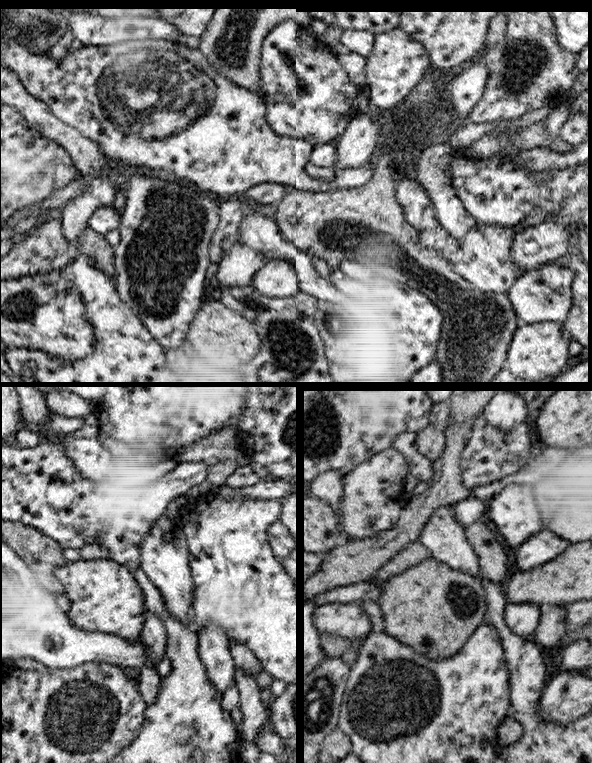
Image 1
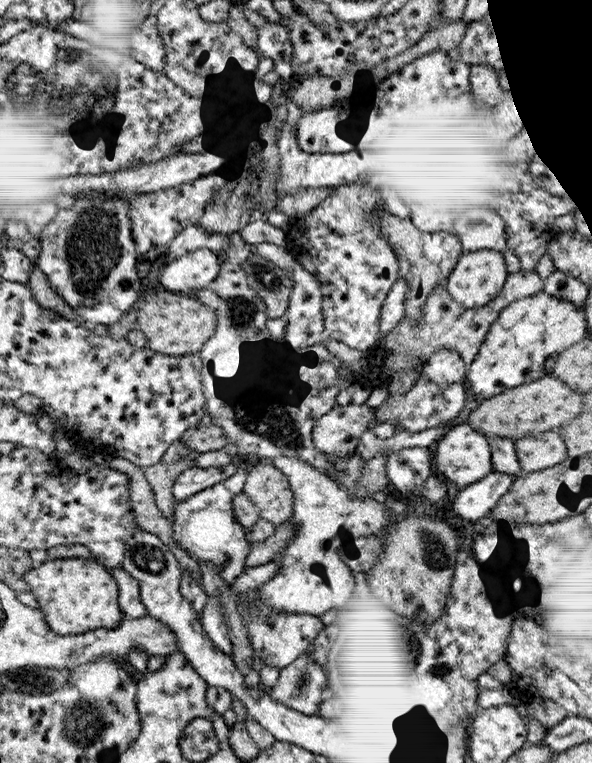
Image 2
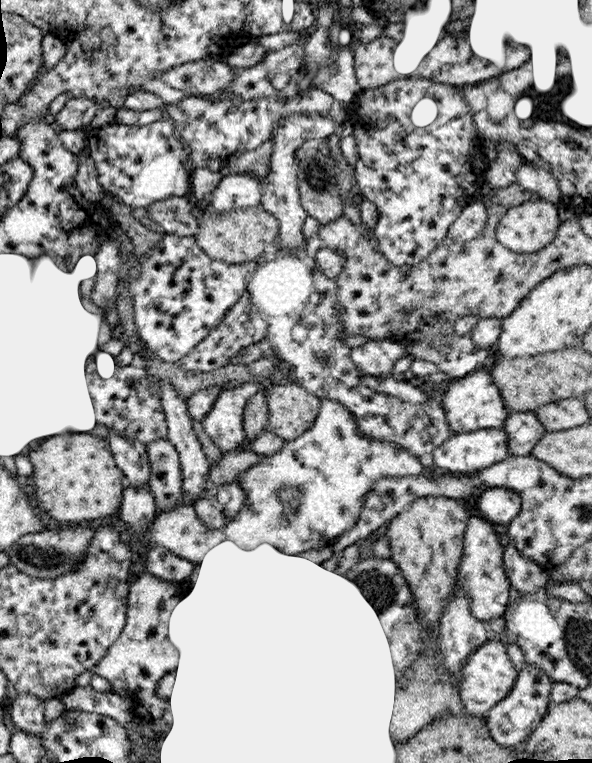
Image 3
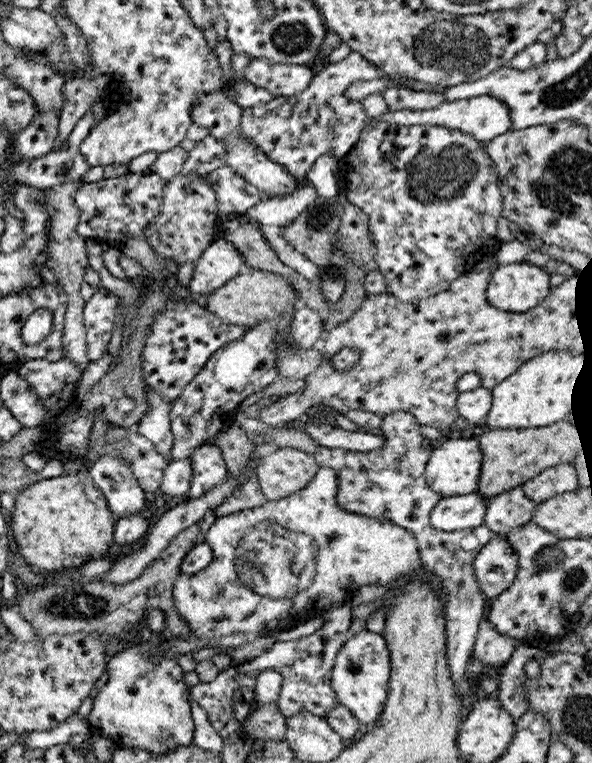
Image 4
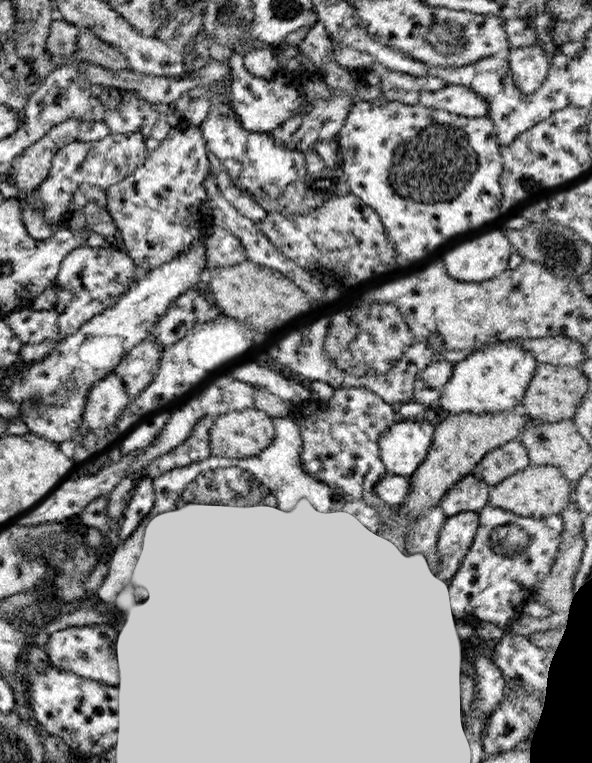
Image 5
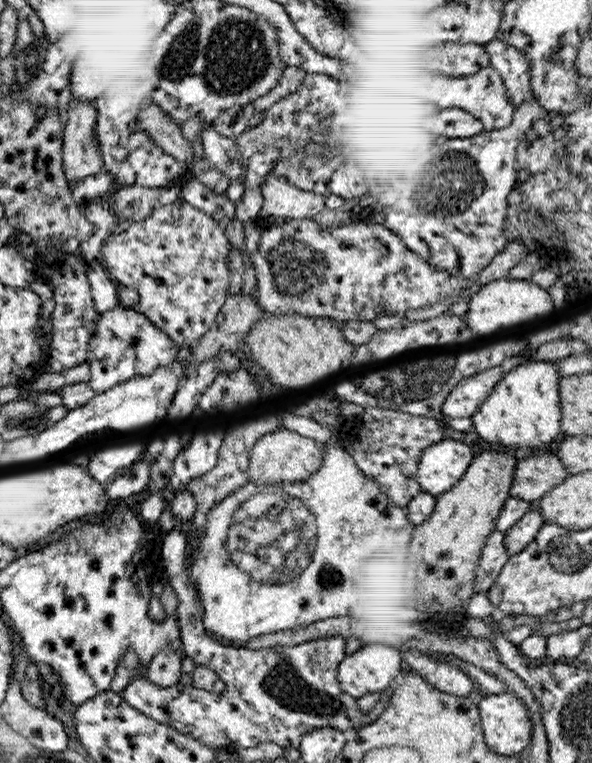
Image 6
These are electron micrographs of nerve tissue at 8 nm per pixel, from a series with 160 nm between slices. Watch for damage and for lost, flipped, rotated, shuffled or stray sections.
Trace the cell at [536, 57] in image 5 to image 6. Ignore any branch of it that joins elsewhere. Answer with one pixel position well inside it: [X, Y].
[446, 200]

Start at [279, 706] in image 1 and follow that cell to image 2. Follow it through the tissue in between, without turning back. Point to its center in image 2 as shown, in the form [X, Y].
[301, 683]

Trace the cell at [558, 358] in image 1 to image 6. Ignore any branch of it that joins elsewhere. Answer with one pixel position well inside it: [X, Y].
[508, 311]

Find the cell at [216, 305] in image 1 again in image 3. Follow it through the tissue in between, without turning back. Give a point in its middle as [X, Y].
[242, 235]

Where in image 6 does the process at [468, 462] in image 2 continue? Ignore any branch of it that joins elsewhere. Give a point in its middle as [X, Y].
[440, 466]

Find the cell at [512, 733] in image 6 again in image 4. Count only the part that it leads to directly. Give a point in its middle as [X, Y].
[485, 735]

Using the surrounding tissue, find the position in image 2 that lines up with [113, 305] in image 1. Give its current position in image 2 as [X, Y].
[50, 305]

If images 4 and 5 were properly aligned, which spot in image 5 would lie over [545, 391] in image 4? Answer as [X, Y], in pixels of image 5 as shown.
[504, 365]

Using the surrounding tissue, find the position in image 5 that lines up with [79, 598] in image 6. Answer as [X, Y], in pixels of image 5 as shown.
[27, 554]

